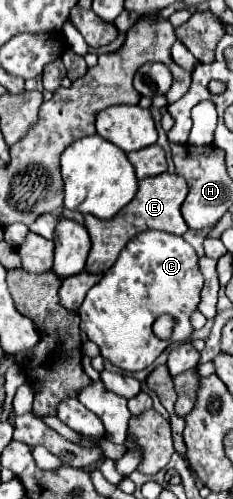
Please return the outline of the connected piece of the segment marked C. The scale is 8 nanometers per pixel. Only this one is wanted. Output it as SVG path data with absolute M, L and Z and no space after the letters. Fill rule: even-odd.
M146 231L140 233L138 237L132 237L118 255L118 261L112 265L110 271L102 275L98 285L86 293L86 301L80 305L80 329L84 327L84 333L88 335L90 341L94 341L100 347L100 355L116 365L118 369L126 373L134 373L140 369L146 369L156 361L156 357L168 349L174 343L184 343L192 335L192 325L190 325L190 315L200 303L200 291L204 287L204 277L198 267L198 255L190 243L186 243L182 237L172 235L172 233L162 233L162 231ZM168 313L176 319L174 333L168 341L158 339L152 333L152 323L158 315Z

